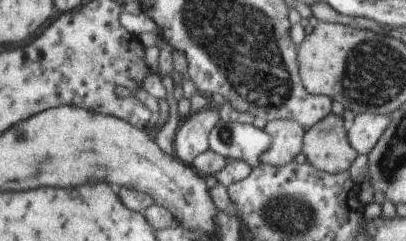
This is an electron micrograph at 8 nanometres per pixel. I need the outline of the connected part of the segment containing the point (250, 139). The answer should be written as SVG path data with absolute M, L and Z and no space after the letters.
M218 121L208 137L210 150L229 160L244 161L253 167L273 147L273 138L253 124Z

